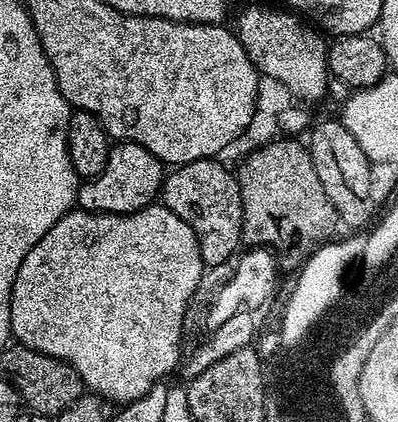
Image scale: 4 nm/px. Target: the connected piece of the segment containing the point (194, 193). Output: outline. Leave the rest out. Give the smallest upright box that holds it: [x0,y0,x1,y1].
[160,157,243,267]

